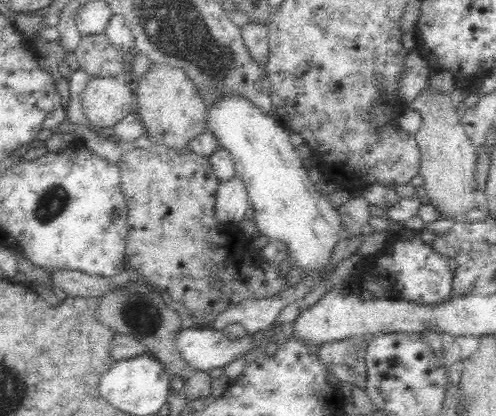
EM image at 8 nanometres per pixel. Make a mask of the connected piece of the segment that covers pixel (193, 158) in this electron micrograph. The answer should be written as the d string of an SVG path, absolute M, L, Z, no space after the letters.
M151 141L144 148L134 148L130 152L124 152L119 159L118 167L120 167L120 180L122 191L124 191L124 199L126 199L126 205L128 205L128 236L125 250L127 268L137 271L150 283L153 283L159 289L165 290L174 301L183 303L188 312L193 314L194 327L211 327L211 323L216 320L215 316L232 308L232 306L240 306L245 300L272 298L272 296L278 296L278 294L282 294L287 290L285 286L287 279L286 277L280 277L278 265L272 265L272 262L266 261L266 257L260 249L253 249L251 239L246 238L236 224L222 223L215 219L214 205L218 180L212 164L210 164L209 156L200 156L189 149L173 150L173 148Z

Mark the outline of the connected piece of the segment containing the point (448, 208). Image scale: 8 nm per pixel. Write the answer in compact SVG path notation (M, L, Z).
M428 86L410 103L407 109L420 112L422 122L420 128L415 134L415 139L420 149L420 168L419 175L424 179L424 190L429 204L434 205L439 210L441 218L457 220L458 214L464 214L478 208L476 202L476 148L470 142L469 136L466 134L461 123L461 118L456 113L456 106L465 99L465 93L457 92L450 95L442 95L440 91L434 89L428 90Z

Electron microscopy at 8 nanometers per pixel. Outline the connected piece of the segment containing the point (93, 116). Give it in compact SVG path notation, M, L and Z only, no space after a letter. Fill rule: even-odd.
M114 76L90 78L81 93L81 104L90 124L100 128L114 126L136 110L134 92L121 77Z

